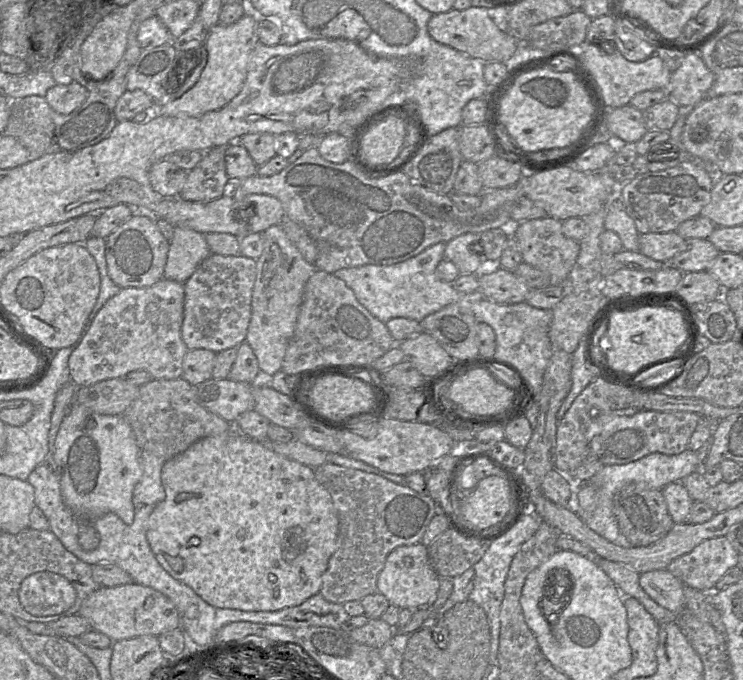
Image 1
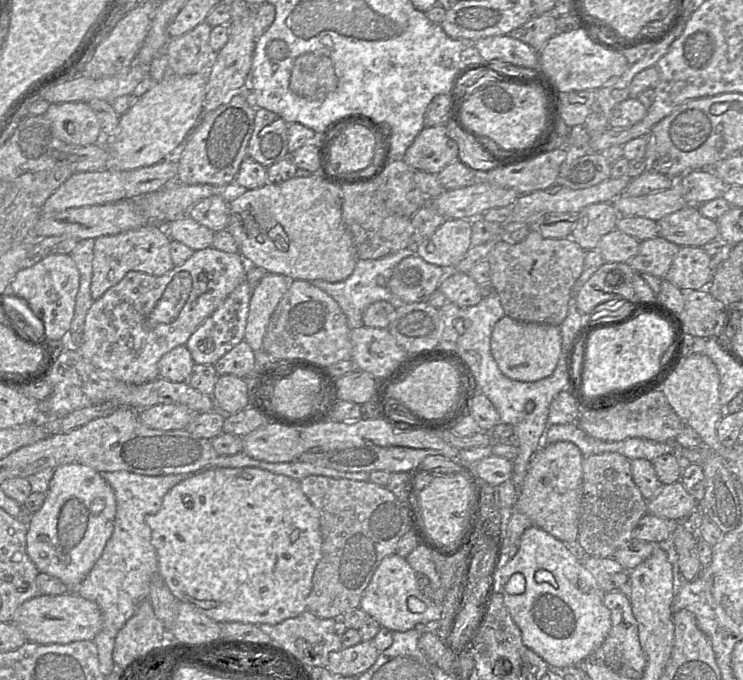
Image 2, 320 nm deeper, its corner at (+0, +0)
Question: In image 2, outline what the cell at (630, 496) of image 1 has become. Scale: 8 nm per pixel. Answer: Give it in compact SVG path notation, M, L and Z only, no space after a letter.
M606 452L583 457L582 503L578 542L588 555L597 558L613 557L615 552L633 539L632 531L647 514L647 501L635 484L631 460Z

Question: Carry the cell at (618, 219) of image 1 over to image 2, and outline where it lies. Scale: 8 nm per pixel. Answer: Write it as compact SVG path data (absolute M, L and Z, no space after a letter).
M612 202L588 205L577 214L576 227L570 238L583 250L594 250L603 236L616 229L619 217Z

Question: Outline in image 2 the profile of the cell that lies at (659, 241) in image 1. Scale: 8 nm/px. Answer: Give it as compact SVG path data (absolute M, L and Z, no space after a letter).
M614 229L610 233L603 236L594 250L598 250L605 262L629 263L629 261L637 254L640 242Z

